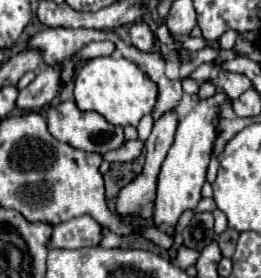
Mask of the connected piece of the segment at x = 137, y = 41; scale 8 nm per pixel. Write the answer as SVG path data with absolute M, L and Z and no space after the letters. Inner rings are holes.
M139 20L129 28L129 38L139 50L149 50L153 46L153 32L145 20Z

